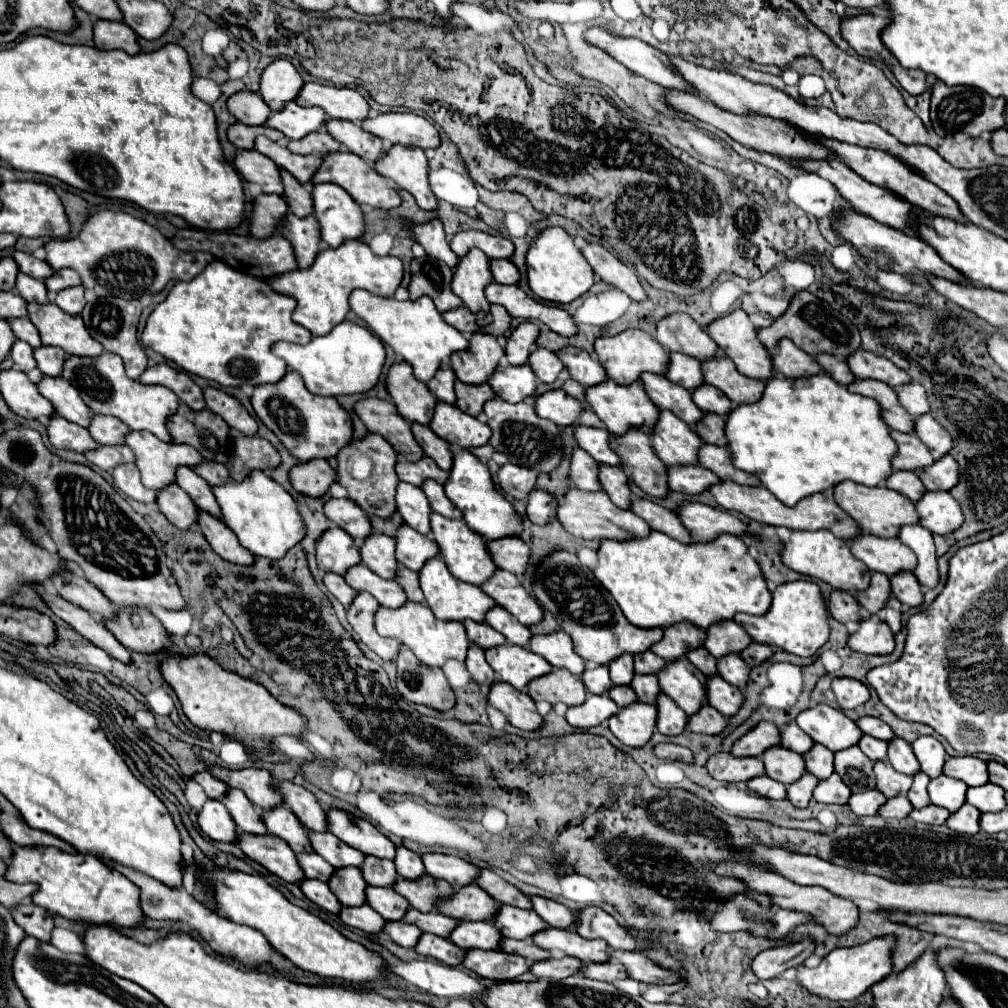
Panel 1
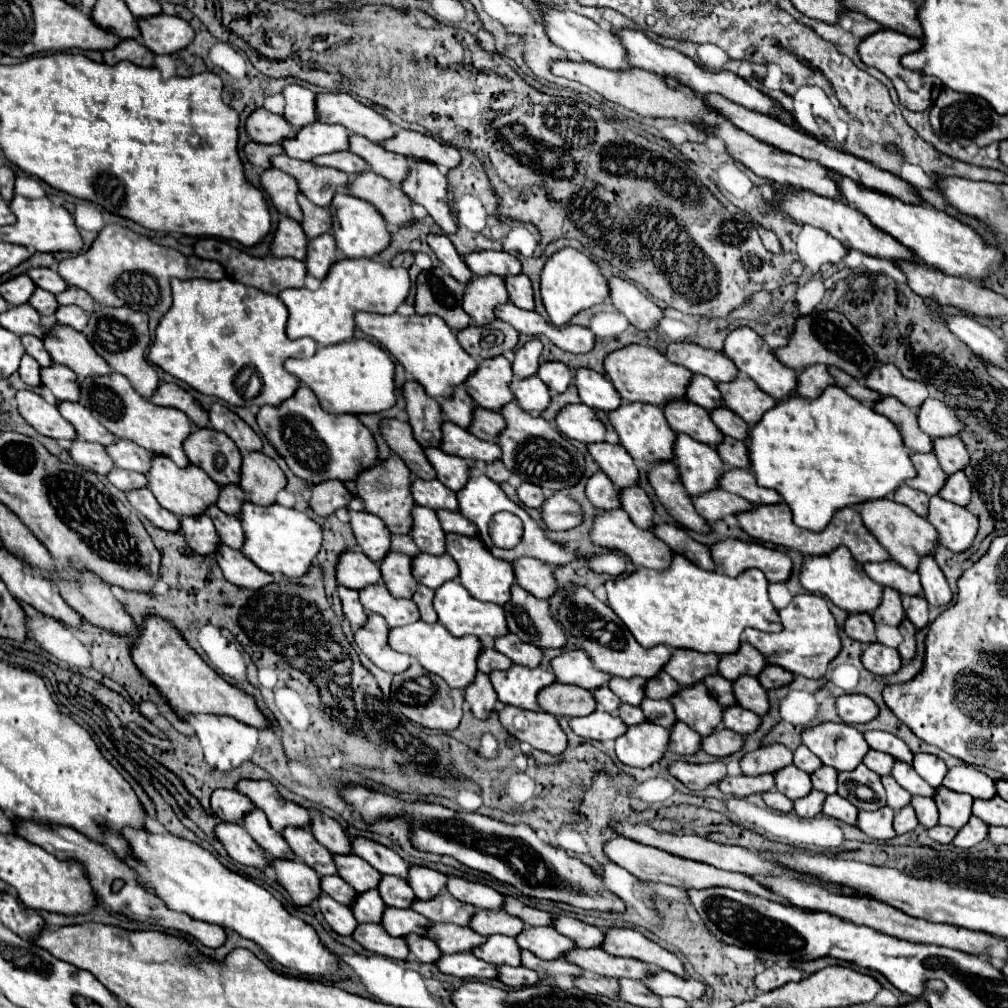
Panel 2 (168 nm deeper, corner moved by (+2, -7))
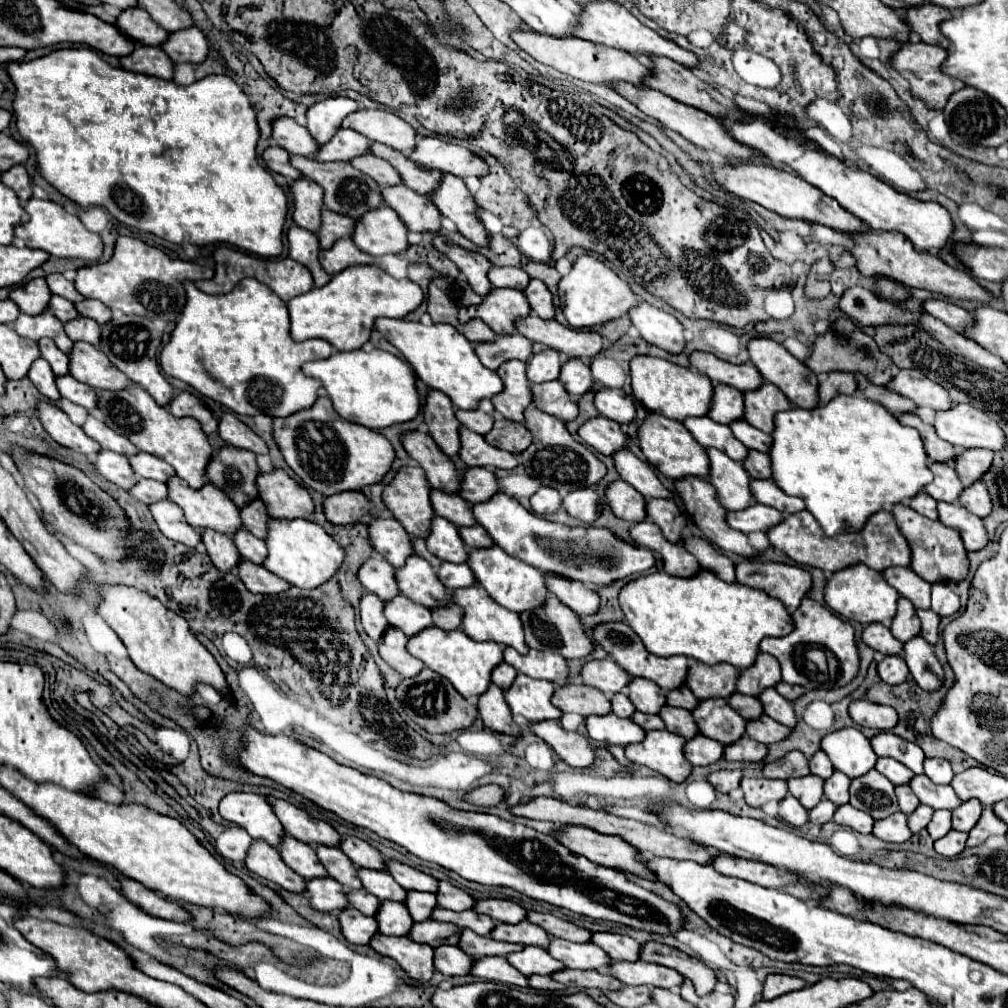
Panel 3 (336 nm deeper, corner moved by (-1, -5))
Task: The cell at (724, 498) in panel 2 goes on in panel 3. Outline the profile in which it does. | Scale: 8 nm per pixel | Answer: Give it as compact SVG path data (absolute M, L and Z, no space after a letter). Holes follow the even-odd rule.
M751 504L745 510L739 512L729 512L727 514L727 524L735 530L741 532L765 532L769 530L769 526L781 522L781 512L765 506L765 504Z

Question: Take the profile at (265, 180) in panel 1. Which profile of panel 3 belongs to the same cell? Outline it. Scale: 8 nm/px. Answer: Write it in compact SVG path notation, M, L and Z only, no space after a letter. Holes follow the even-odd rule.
M307 178L293 180L289 184L293 196L293 220L311 232L319 230L321 224L321 208L323 208L323 192L321 186Z

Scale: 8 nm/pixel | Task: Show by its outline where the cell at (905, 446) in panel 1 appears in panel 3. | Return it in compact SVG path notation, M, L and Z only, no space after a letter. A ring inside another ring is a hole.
M929 460L929 470L935 474L933 482L925 486L925 492L933 496L935 500L945 500L945 502L957 502L963 486L953 470L951 464L945 462L931 462Z

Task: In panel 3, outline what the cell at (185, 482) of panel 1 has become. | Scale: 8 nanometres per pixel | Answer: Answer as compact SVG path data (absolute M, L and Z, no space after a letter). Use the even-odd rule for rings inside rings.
M239 528L233 536L233 542L235 542L235 546L243 558L247 558L255 564L261 564L265 560L265 542L255 538L249 530Z

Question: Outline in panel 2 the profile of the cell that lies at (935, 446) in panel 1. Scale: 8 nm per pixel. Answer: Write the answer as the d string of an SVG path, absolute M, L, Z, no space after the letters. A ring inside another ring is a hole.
M958 436L934 440L934 454L948 476L952 476L958 470L964 470L966 464L970 464L968 450Z

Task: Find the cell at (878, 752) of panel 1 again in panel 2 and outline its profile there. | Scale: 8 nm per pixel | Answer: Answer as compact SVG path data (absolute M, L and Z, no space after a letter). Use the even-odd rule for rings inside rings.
M870 750L870 752L866 754L866 758L864 758L864 764L866 764L872 772L876 772L876 774L880 774L880 776L888 776L888 774L892 772L894 758L892 758L892 756L886 756L884 752Z

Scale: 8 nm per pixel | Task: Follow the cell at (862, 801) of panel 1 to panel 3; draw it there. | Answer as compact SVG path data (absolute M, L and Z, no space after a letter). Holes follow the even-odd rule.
M895 812L887 818L875 820L873 834L885 842L905 842L911 838L911 830L907 826L907 816L903 812Z

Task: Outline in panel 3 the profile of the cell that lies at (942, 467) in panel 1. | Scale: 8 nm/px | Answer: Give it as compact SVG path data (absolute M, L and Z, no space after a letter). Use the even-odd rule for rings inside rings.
M981 480L973 482L971 486L967 486L963 490L963 494L959 496L959 504L981 518L985 518L991 512L991 498L989 498L987 488Z

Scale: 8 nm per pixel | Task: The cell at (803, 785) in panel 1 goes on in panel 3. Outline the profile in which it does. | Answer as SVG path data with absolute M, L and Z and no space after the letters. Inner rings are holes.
M823 798L817 808L809 810L809 820L811 820L813 824L825 824L825 822L829 822L829 820L833 818L833 810L835 810L835 808L837 808L835 804L831 804L827 798Z

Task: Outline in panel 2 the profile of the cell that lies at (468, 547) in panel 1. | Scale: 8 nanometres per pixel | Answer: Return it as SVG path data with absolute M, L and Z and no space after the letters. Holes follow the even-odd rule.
M448 534L446 536L446 546L448 546L448 554L458 562L460 566L460 584L476 598L482 602L494 602L498 606L504 606L510 600L510 588L516 582L514 576L514 568L512 562L506 560L498 560L496 556L490 556L490 552L486 552L486 546L482 544L482 540L478 538L466 538L466 536L458 536L458 534Z

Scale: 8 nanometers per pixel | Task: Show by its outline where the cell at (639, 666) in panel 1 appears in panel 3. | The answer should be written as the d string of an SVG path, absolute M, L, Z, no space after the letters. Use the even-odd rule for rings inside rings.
M685 684L667 692L667 704L669 706L679 706L679 708L685 708L685 710L693 710L693 706L697 706L697 702L699 700L693 696L693 692Z

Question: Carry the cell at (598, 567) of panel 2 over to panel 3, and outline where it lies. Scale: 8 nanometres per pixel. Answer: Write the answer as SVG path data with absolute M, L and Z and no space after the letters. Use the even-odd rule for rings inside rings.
M497 492L487 502L473 506L475 520L489 532L493 542L507 554L521 558L523 562L537 566L541 572L565 576L593 586L605 586L613 580L641 574L655 564L653 552L643 546L633 546L617 540L605 528L567 528L563 524L549 522L537 514L525 510L515 498Z

